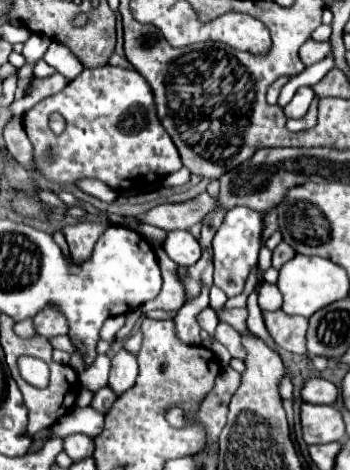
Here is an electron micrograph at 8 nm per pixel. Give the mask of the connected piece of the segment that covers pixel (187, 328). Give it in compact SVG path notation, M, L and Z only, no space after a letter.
M202 289L200 295L192 297L188 303L182 305L182 309L176 315L176 333L182 341L188 345L200 343L200 327L196 323L196 313L208 307L208 289Z

